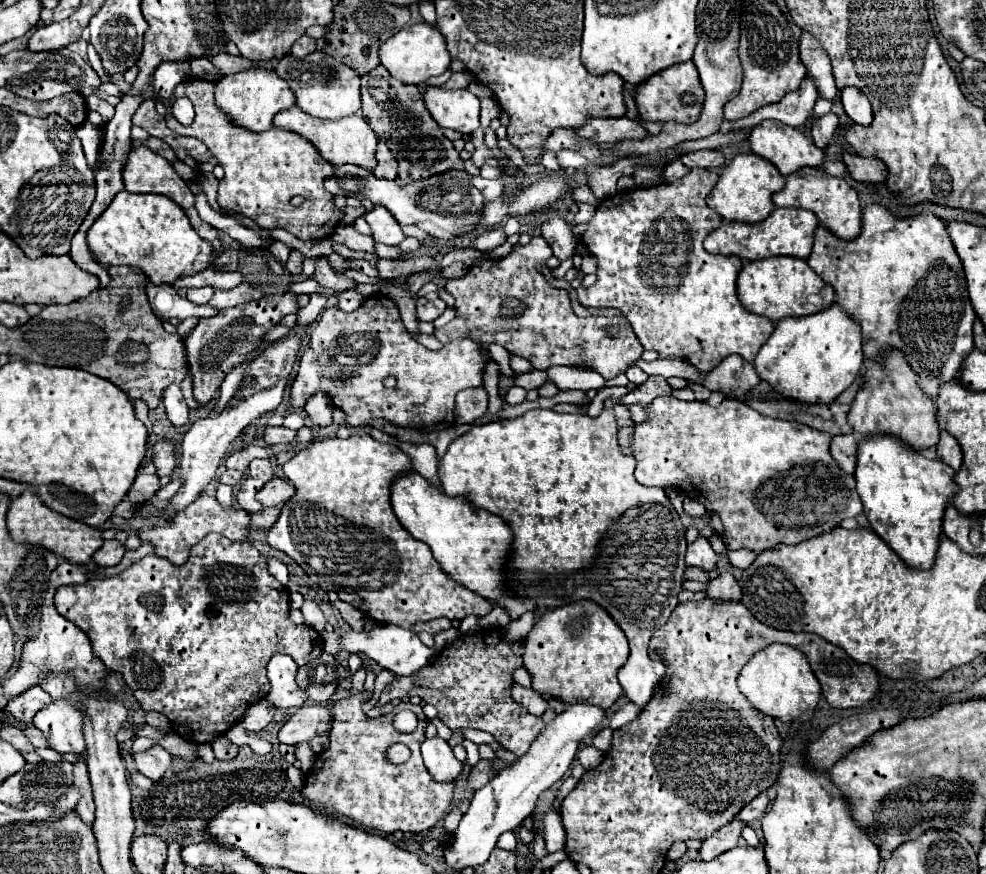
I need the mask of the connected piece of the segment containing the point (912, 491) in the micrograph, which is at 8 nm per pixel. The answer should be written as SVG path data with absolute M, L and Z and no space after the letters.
M856 434L856 438L858 438L858 456L856 456L856 472L854 472L854 476L856 476L856 490L858 490L858 494L860 494L860 498L862 498L864 514L868 516L868 522L870 522L872 530L874 530L906 564L910 564L910 566L914 566L914 568L918 568L918 570L930 568L932 562L934 562L934 556L936 556L938 538L942 536L942 516L944 516L944 510L946 510L946 506L950 504L952 496L958 492L958 486L954 484L954 470L952 470L950 466L946 466L944 462L940 462L940 460L928 460L928 458L924 458L918 450L910 448L910 446L904 444L898 436L892 436L892 434L872 434L872 436Z

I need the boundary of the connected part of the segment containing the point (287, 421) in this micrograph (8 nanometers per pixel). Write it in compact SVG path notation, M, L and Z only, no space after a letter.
M294 410L292 414L288 414L288 416L284 418L284 426L286 426L286 428L300 430L300 428L304 428L304 424L306 424L306 414L304 414L302 410Z

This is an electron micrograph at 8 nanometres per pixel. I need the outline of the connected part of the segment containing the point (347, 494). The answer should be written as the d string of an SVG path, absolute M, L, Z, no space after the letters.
M368 432L354 434L350 438L326 438L296 452L284 466L282 472L296 486L296 494L284 504L278 522L268 530L268 544L288 554L296 564L304 568L314 584L322 590L352 590L364 600L364 614L382 622L412 628L416 622L434 620L446 616L450 620L462 620L470 614L486 616L492 604L470 592L460 582L452 580L436 562L430 548L412 538L404 526L400 526L390 506L390 484L392 480L412 470L408 456L394 444L382 444Z

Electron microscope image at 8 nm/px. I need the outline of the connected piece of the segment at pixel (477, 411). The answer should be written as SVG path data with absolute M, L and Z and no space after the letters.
M466 388L458 392L456 396L456 422L458 424L468 424L474 422L476 418L484 416L488 410L488 392L486 388Z

